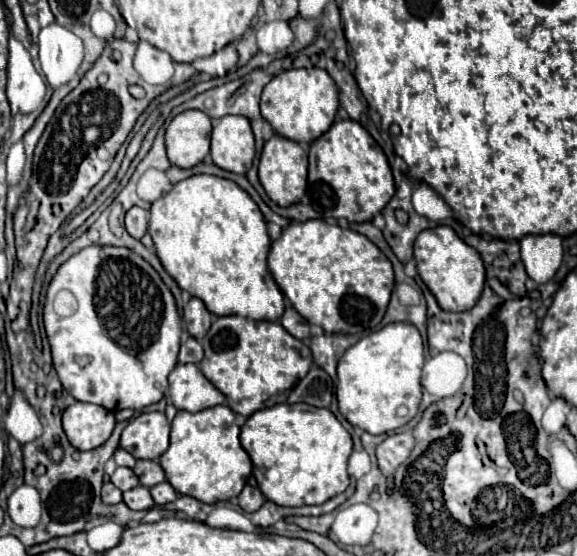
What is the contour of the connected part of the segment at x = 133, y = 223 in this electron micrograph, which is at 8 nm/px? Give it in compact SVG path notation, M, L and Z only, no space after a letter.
M131 207L127 213L125 213L125 229L129 231L131 237L135 239L141 239L147 231L147 225L149 225L149 215L145 209L141 207Z

